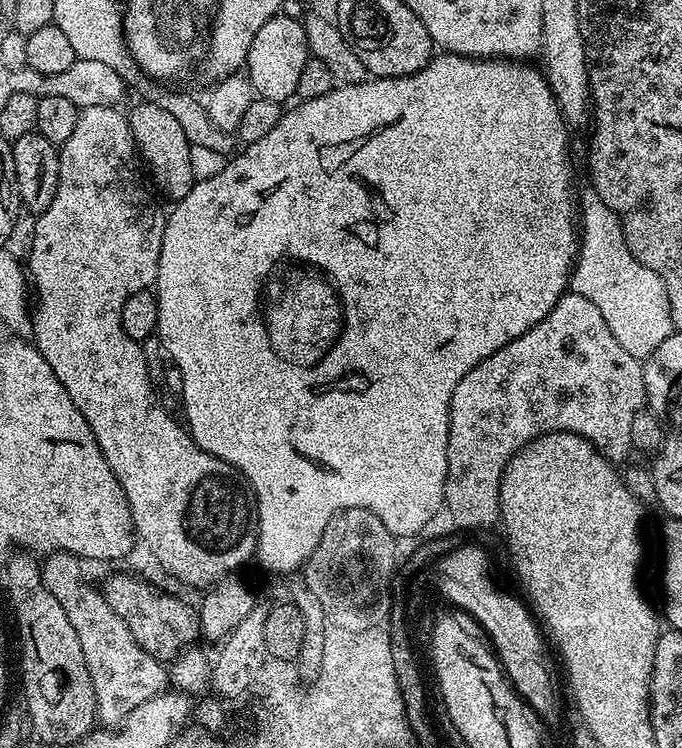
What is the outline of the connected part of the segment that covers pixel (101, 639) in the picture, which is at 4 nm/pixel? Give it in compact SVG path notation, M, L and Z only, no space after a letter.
M57 550L45 560L48 561L43 561L40 569L42 582L46 590L58 598L62 610L66 610L66 618L70 618L70 626L74 626L82 642L82 658L86 658L90 680L94 682L99 719L122 722L136 706L142 706L142 702L154 698L169 687L169 669L155 656L142 650L142 646L138 646L126 622L122 622L122 618L118 618L118 614L114 614L106 602L103 591L99 587L84 584L85 565L81 557L75 556L73 552Z

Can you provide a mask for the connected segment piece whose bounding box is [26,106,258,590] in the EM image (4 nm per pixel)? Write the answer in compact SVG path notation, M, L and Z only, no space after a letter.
M90 106L80 109L78 123L74 125L74 130L70 133L70 138L66 138L64 144L59 145L60 154L60 173L58 174L58 190L54 194L54 202L44 212L35 217L36 225L32 228L32 249L28 252L26 259L26 272L34 285L34 307L30 312L32 321L31 339L36 348L50 362L50 370L66 386L66 394L82 410L82 418L90 426L94 434L96 444L102 450L110 470L118 478L122 490L128 499L130 514L132 515L132 527L135 535L144 539L146 547L152 551L152 556L168 572L173 572L184 584L193 584L199 590L207 589L216 583L223 576L235 573L236 568L240 568L248 559L253 559L256 552L256 533L258 531L258 517L256 514L256 501L252 495L251 488L244 475L232 464L228 464L222 458L202 450L194 442L192 433L179 419L168 416L166 409L160 405L160 400L156 397L156 392L152 389L152 376L148 373L148 360L144 357L141 341L130 338L126 330L122 330L122 306L126 306L126 298L130 294L151 289L156 282L158 274L158 258L162 254L162 238L164 237L165 217L144 216L148 212L148 200L144 196L139 196L140 188L132 179L136 176L136 164L138 165L138 153L135 141L132 138L129 117L120 113L119 107L112 106Z

